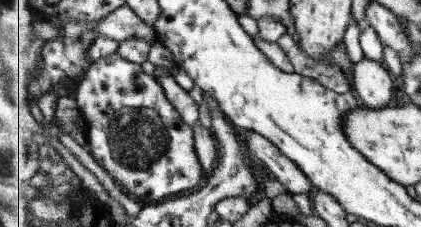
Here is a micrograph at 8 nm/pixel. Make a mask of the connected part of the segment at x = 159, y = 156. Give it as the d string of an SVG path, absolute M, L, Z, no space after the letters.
M116 53L94 62L77 83L75 98L81 115L88 122L85 127L86 147L96 162L132 194L158 203L166 201L172 194L196 188L202 178L208 177L195 147L193 126L184 120L180 111L168 100L158 78L145 74L142 66Z

